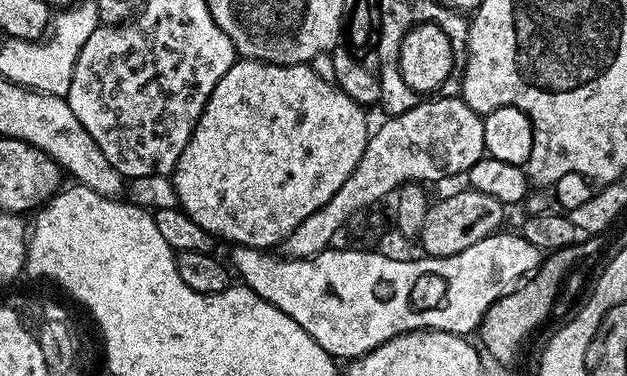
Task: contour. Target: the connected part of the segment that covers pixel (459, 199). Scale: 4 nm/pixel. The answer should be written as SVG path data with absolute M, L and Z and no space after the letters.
M471 189L456 191L445 199L440 199L429 206L425 221L422 224L418 244L425 256L441 259L454 253L462 253L462 249L470 249L470 245L478 245L486 237L497 234L501 230L500 222L504 219L505 204L494 201L486 193L478 193Z

